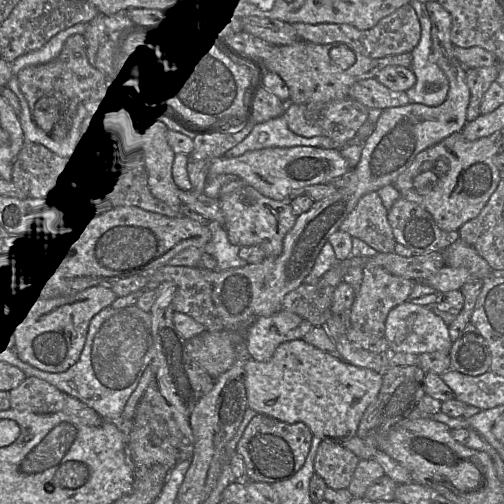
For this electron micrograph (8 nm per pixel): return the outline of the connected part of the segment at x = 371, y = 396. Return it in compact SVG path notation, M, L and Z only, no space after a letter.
M302 339L280 344L271 359L266 362L250 358L245 364L245 387L249 408L257 414L264 414L288 424L304 423L313 435L341 444L357 436L362 416L377 398L382 383L383 374L339 360Z

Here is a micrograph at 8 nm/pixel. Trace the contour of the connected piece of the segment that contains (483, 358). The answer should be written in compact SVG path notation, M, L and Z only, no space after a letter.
M469 322L450 349L450 369L469 376L479 376L490 370L488 344L478 329Z

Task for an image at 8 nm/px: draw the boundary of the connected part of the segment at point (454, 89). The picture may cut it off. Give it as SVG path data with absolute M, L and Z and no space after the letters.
M438 1L425 3L431 20L432 53L434 61L446 75L449 90L439 106L408 103L404 106L384 109L374 130L362 143L358 164L350 169L349 182L323 200L297 216L292 229L283 239L282 253L276 258L264 258L261 262L224 271L201 268L200 273L212 285L212 300L224 329L241 331L258 318L271 316L282 310L284 297L299 287L310 273L315 260L329 237L339 230L346 217L356 207L362 196L393 185L421 151L441 142L455 132L461 132L467 123L466 111L470 89L466 82L466 68L457 60L451 41L452 19Z

